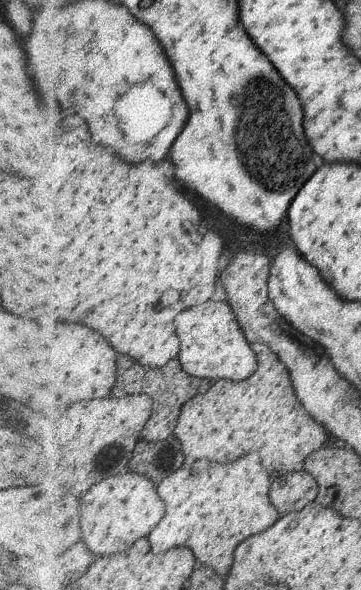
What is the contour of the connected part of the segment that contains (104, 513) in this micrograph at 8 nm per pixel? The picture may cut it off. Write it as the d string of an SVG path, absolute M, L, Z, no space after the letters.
M127 470L117 476L111 476L98 482L82 498L82 523L84 530L85 546L95 555L114 555L125 552L135 546L135 543L142 538L149 537L150 534L162 523L167 516L166 500L161 496L158 485L151 482L149 477Z

